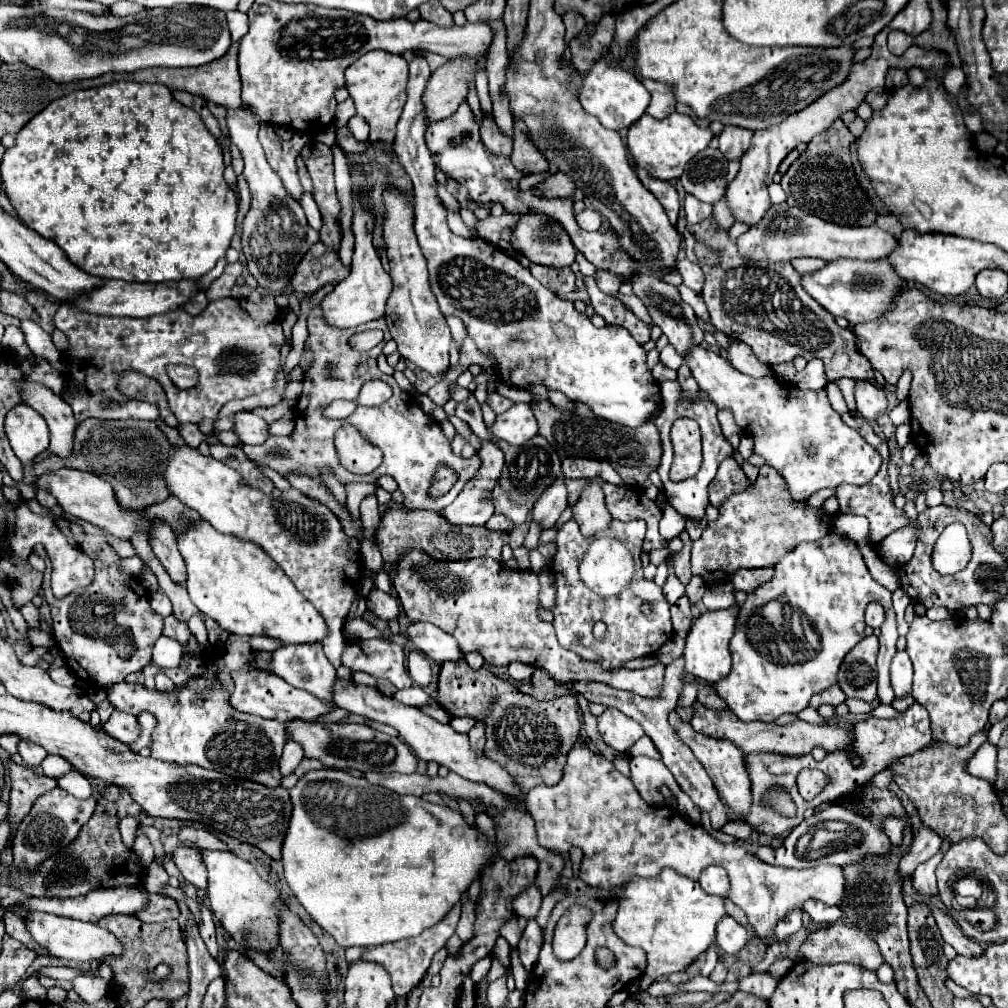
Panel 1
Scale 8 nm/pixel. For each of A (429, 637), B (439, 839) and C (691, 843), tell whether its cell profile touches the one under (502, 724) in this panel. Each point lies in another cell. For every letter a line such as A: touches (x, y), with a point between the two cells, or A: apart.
A: touches (453, 662)
B: apart
C: touches (560, 778)

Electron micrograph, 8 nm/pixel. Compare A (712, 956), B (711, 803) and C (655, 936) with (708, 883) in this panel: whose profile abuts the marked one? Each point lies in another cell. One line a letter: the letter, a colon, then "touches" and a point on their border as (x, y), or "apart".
A: apart
B: apart
C: touches (709, 893)

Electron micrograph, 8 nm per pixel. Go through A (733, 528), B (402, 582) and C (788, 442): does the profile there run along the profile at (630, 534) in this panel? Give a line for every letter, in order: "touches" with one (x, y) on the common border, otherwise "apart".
A: apart
B: touches (578, 654)
C: apart

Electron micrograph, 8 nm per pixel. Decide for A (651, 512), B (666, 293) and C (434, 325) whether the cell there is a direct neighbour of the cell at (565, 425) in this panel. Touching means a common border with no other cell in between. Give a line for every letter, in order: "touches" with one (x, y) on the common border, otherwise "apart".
A: touches (632, 486)
B: apart
C: apart

